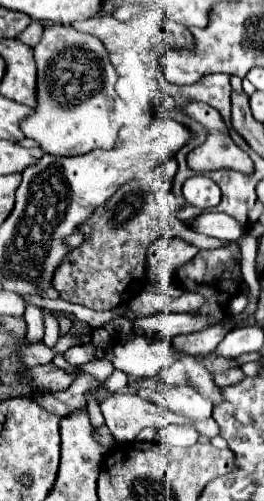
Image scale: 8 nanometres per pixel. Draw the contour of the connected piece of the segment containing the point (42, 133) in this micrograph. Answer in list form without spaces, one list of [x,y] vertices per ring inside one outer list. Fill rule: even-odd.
[[[45,24],[43,38],[33,50],[37,62],[37,108],[33,110],[33,116],[21,122],[23,134],[27,138],[33,138],[47,154],[53,156],[79,156],[95,148],[111,150],[115,146],[123,120],[117,106],[117,92],[113,88],[117,72],[109,62],[109,52],[105,50],[103,42],[97,36],[77,32],[73,26]]]

